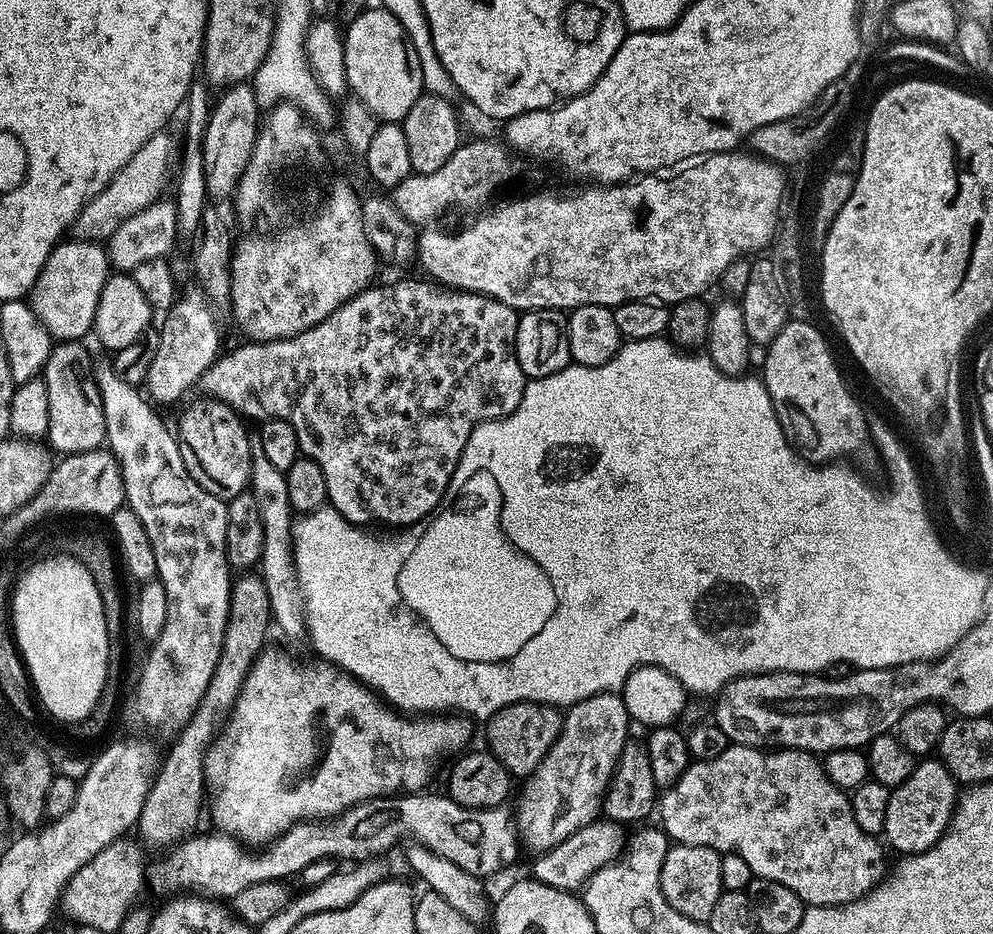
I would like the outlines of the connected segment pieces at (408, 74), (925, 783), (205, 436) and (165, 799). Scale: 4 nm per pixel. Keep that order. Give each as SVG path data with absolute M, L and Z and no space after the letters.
M383 6L369 7L367 10L361 12L355 20L351 21L347 25L347 30L343 33L343 44L344 44L344 60L345 60L345 78L347 80L347 87L350 89L351 95L355 99L360 100L369 110L375 114L377 121L380 122L400 122L406 114L410 114L410 106L414 106L414 102L418 102L418 98L425 91L423 86L423 76L421 63L418 60L418 54L415 53L414 46L411 44L410 38L407 36L407 30L399 24L398 18L387 11Z
M924 758L917 763L914 774L910 774L910 778L906 778L906 782L902 782L897 788L891 789L888 793L888 805L886 806L886 826L882 833L883 839L886 841L888 839L888 844L892 848L897 848L900 854L915 854L917 852L924 852L927 848L932 848L934 845L940 841L940 836L948 829L948 823L952 821L952 814L956 806L958 799L958 781L956 781L950 774L950 770L946 770L946 766L940 763L939 759L936 758Z
M203 398L196 400L180 416L180 432L178 428L178 440L182 462L185 470L210 494L214 494L219 500L230 501L238 494L242 494L249 487L251 478L251 450L248 437L249 429L244 429L244 424L239 420L237 413L228 404L220 399Z
M252 574L241 575L244 577L237 579L232 585L232 595L228 598L228 625L224 631L224 647L220 650L214 674L208 679L204 697L175 737L176 745L169 750L160 774L151 781L145 804L142 806L138 831L152 844L176 846L197 831L195 828L200 820L200 803L202 806L206 800L206 749L212 744L218 729L232 711L253 662L266 647L264 635L267 634L268 624L270 626L273 619L271 604L261 577L256 574L248 575Z

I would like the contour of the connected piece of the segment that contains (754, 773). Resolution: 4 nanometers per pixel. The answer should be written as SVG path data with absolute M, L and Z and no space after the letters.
M744 742L739 743L733 743L722 754L718 754L718 758L714 758L713 760L697 760L689 763L687 771L684 772L676 787L665 793L659 801L658 812L664 815L664 824L662 823L663 831L676 844L706 846L707 848L713 848L721 854L727 854L729 852L738 854L746 861L746 866L750 866L753 877L760 879L761 876L764 880L773 880L771 882L773 885L790 889L794 894L798 894L798 898L806 906L814 908L835 908L837 904L849 904L855 900L860 900L867 892L872 891L880 883L886 872L886 867L884 868L884 856L880 853L881 841L875 836L866 835L862 830L862 826L858 826L858 822L854 822L849 793L845 789L838 787L828 777L823 763L813 753L799 752L796 748L761 750L759 747L749 746Z

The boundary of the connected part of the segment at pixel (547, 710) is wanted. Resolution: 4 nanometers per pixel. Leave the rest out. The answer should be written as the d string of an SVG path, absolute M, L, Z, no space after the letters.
M523 700L517 704L508 704L502 710L498 710L486 721L488 727L487 751L491 752L502 766L514 778L527 778L532 771L546 758L550 746L560 733L562 712L559 707L550 704L539 704L533 700Z

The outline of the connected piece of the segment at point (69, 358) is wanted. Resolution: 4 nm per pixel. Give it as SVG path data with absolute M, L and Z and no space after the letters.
M61 341L53 345L42 373L49 408L46 438L49 445L62 454L99 449L107 441L104 400L96 381L94 362L84 346L81 341Z

